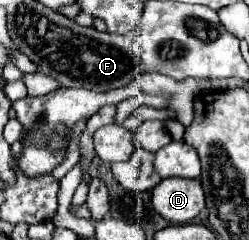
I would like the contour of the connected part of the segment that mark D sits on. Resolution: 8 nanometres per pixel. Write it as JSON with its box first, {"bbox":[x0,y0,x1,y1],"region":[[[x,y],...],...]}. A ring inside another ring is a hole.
{"bbox":[152,178,204,224],"region":[[[164,178],[152,190],[152,204],[170,224],[186,224],[204,210],[204,190],[200,180]]]}

